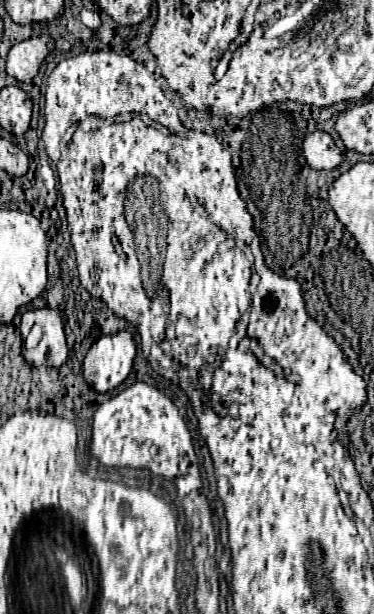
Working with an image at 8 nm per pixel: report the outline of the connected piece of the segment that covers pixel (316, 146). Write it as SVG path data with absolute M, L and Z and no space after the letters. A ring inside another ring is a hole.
M309 132L303 140L303 156L307 164L315 170L333 170L343 162L341 150L335 146L333 138L327 132Z

